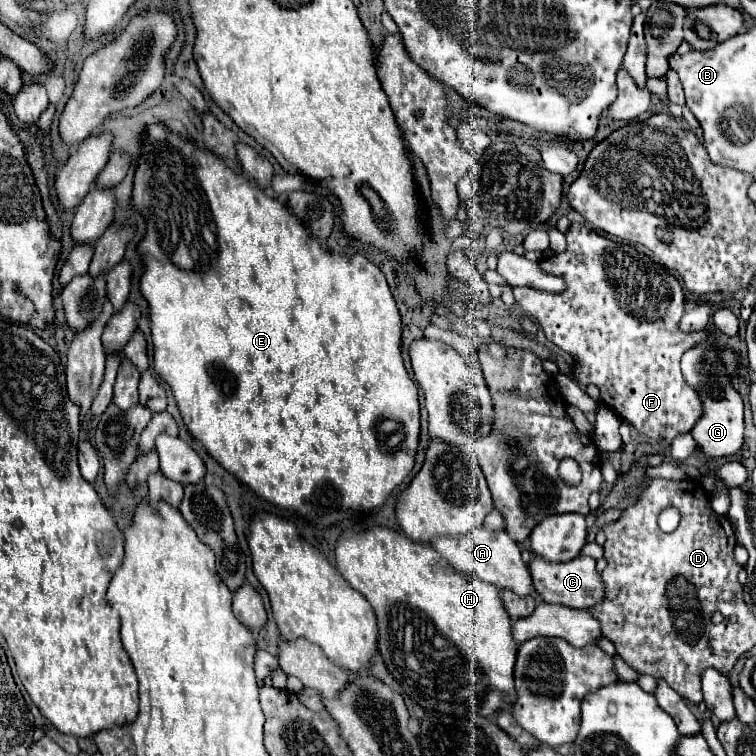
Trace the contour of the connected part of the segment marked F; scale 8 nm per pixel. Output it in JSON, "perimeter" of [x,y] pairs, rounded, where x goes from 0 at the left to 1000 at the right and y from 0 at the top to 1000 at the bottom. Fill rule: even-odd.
{"perimeter":[[[757,296],[757,302],[749,310],[749,317],[751,317],[749,333],[725,339],[714,349],[725,362],[746,368],[751,381],[741,389],[725,389],[704,381],[680,381],[688,413],[704,421],[704,426],[709,426],[720,437],[728,452],[733,452],[738,460],[743,460],[759,474],[757,484],[759,503],[775,511],[778,508],[791,511],[799,537],[810,540],[820,553],[825,553],[854,579],[868,585],[878,582],[886,590],[897,574],[913,571],[923,553],[929,550],[926,524],[923,519],[918,519],[913,508],[907,508],[899,489],[899,474],[905,466],[915,460],[915,455],[926,455],[926,450],[937,450],[937,444],[942,444],[942,455],[952,460],[952,476],[963,487],[963,497],[968,500],[976,495],[979,484],[974,463],[960,452],[944,447],[944,442],[937,437],[913,442],[899,439],[897,426],[905,415],[905,384],[899,373],[884,360],[884,354],[865,347],[857,336],[844,333],[831,323],[810,320],[788,310],[786,304],[775,302],[772,296]]]}

